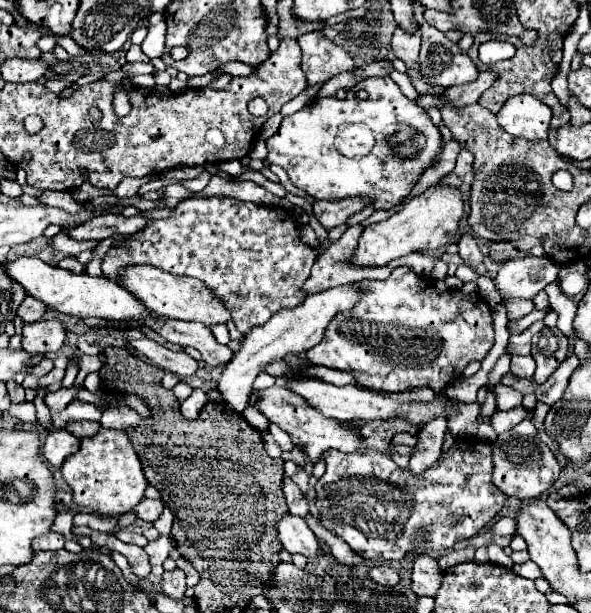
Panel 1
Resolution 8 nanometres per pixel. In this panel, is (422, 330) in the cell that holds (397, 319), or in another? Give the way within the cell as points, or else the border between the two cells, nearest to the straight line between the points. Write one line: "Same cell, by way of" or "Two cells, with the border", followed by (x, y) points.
Same cell, by way of (406, 334)

